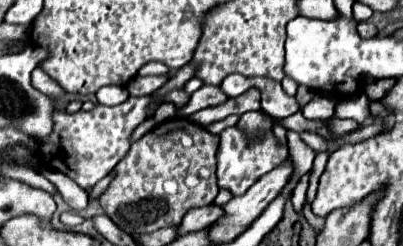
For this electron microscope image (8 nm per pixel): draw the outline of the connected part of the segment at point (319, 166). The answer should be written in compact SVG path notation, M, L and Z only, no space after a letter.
M325 151L316 154L309 179L309 187L306 193L306 201L312 203L318 189L319 178L325 170L327 160L331 152Z

